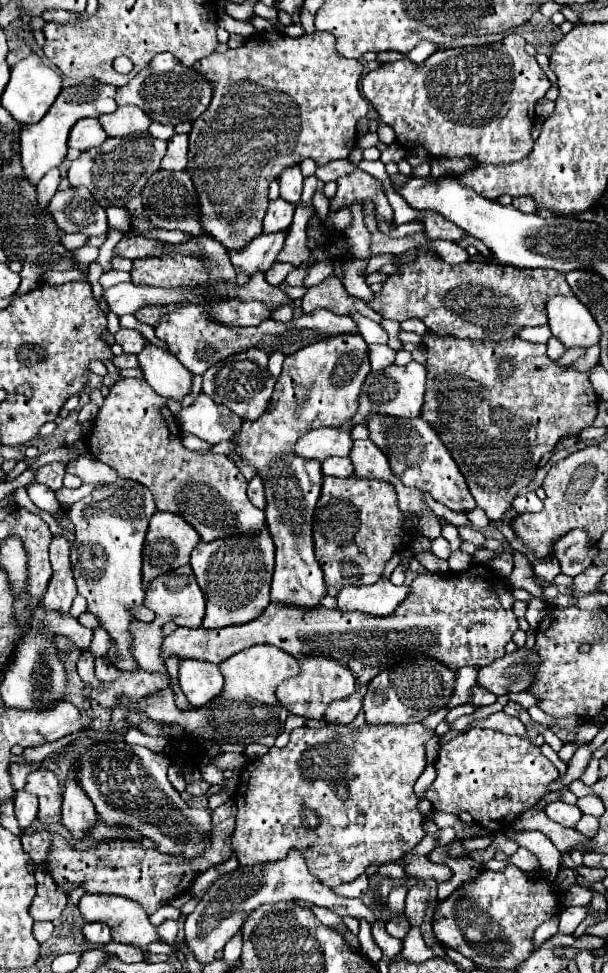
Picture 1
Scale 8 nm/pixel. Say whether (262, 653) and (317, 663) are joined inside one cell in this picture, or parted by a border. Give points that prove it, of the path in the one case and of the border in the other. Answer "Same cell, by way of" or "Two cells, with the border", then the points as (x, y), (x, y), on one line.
Two cells, with the border (289, 713), (284, 707), (280, 707), (280, 702), (275, 696), (275, 690), (283, 680), (292, 678), (299, 673), (296, 657)

